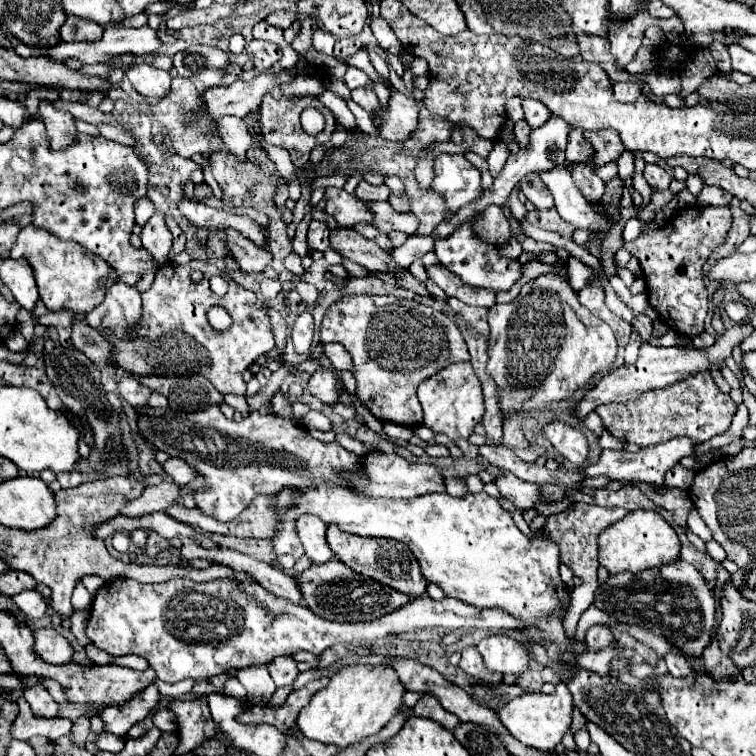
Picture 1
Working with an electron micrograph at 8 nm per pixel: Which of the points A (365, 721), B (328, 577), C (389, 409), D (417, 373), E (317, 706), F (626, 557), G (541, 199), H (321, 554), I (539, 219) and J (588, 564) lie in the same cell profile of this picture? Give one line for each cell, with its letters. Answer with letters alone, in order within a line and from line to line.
A E
B
C D
F
G
H
I
J

